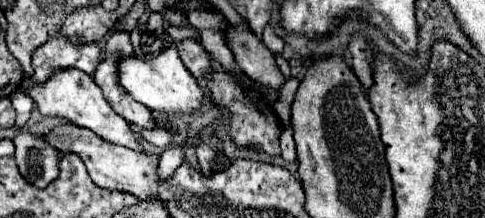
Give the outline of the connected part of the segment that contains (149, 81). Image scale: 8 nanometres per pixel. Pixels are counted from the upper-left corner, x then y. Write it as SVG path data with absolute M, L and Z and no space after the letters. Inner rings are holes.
M171 25L167 31L173 39L172 46L168 50L160 52L158 56L154 56L150 60L142 60L136 54L132 54L132 56L122 56L118 60L118 82L136 102L148 106L150 110L156 110L164 116L192 114L202 106L204 92L196 84L196 78L182 64L178 52L176 52L176 44L184 38L193 38L196 30L191 26L180 28Z

